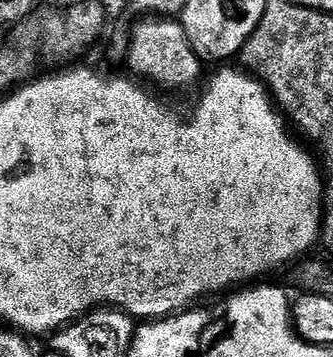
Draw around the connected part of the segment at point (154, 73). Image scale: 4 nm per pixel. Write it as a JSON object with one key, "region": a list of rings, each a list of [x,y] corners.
{"region":[[[144,17],[141,20],[141,23],[130,31],[127,70],[137,80],[147,81],[149,84],[157,83],[152,85],[157,88],[165,87],[168,91],[180,91],[183,87],[190,86],[200,75],[202,61],[196,56],[194,49],[190,49],[180,23],[172,17]]]}

